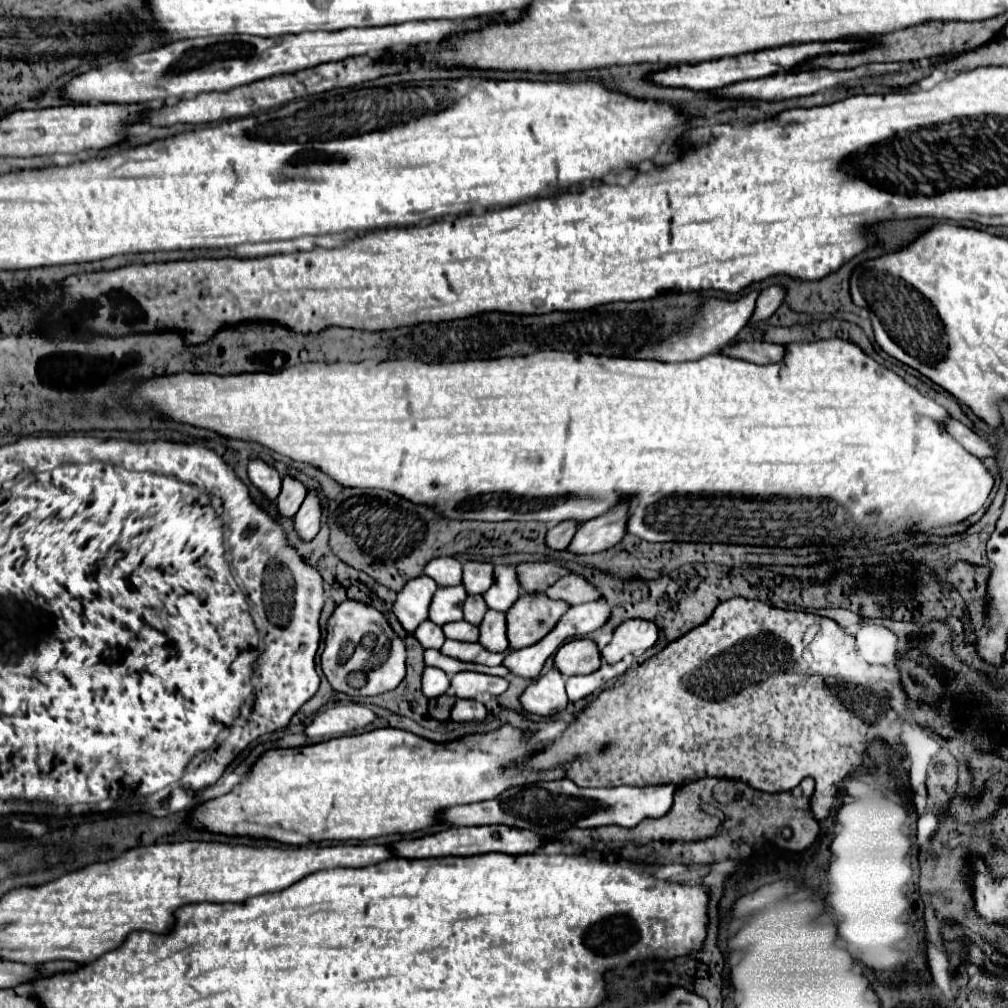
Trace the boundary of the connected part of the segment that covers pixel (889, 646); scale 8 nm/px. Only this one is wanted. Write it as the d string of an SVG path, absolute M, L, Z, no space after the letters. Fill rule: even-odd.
M874 624L860 626L856 634L856 644L858 644L858 652L866 662L890 666L896 660L894 648L898 644L898 636L888 628Z

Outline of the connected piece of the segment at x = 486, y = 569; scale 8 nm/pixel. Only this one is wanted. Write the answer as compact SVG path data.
M466 560L464 562L464 586L468 594L484 594L494 580L494 564Z

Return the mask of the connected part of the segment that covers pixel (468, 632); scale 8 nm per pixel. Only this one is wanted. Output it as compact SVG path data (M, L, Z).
M458 620L458 622L444 624L444 634L446 634L446 638L464 640L464 642L476 642L480 638L480 628L466 622L466 620Z

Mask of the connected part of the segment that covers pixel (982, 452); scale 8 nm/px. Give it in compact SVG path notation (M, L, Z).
M948 418L946 420L946 432L956 440L960 442L970 454L978 456L978 458L992 458L994 456L994 450L992 446L988 446L982 438L978 438L968 426L964 426L962 422L954 420L954 418Z

